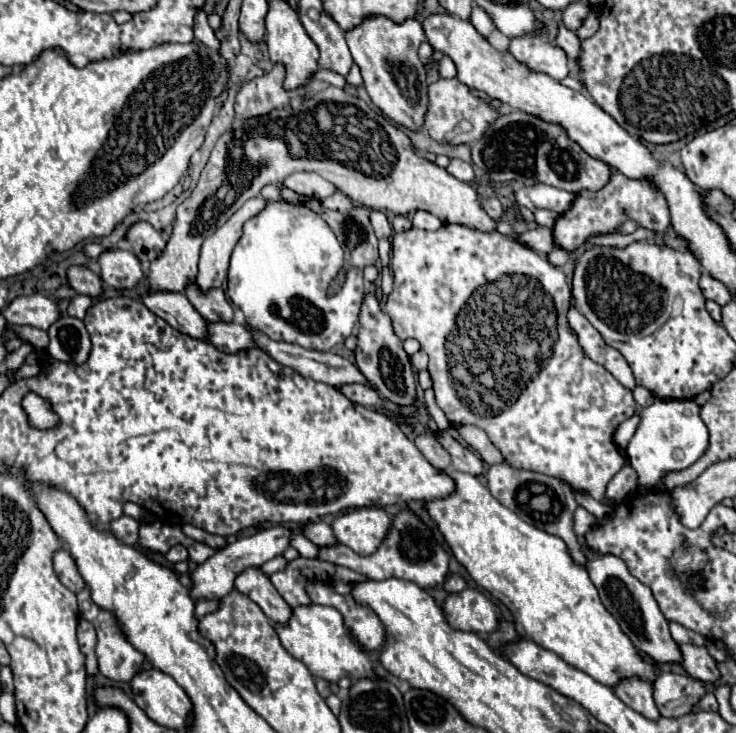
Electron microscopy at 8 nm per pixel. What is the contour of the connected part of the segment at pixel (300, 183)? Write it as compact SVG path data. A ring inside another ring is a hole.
M315 172L291 174L289 178L285 178L285 186L301 196L309 196L309 198L317 198L317 200L323 200L337 192L337 188L331 182L327 182L325 178L321 178Z

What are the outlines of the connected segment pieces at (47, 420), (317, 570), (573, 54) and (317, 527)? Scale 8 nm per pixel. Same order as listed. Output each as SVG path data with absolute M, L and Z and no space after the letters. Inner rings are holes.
M27 394L23 398L23 408L25 408L27 416L29 416L31 426L35 426L35 428L51 428L51 426L57 426L59 424L59 418L51 410L49 402L43 400L37 394Z
M299 556L297 560L291 560L285 570L271 574L271 582L289 606L301 606L311 602L305 592L311 576L331 576L335 574L335 568L335 564L329 564L325 560Z
M563 24L559 26L559 34L557 34L557 46L567 54L569 60L577 62L579 54L581 54L581 40L575 36L575 32L567 30Z
M325 522L305 524L305 526L303 526L303 534L305 534L315 546L319 546L319 548L321 548L321 546L333 546L333 544L337 544L337 538L335 538L331 526L325 524Z

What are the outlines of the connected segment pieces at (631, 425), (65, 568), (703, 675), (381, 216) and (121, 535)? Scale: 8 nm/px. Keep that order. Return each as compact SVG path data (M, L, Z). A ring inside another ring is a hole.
M635 414L633 418L629 418L629 420L625 420L623 424L619 424L619 428L617 428L617 432L613 434L613 442L617 444L617 440L623 440L621 444L625 444L625 448L627 448L627 444L629 444L629 440L631 440L631 436L633 436L633 432L635 432L635 428L637 428L637 422L639 422L639 416Z
M59 550L53 558L55 564L55 572L59 576L59 580L71 590L71 592L81 592L85 588L85 580L81 578L77 564L73 560L73 556L67 550Z
M679 644L681 648L681 666L683 670L693 676L699 678L703 682L715 682L719 678L719 670L717 670L717 662L709 656L705 646L693 646L693 644Z
M373 210L371 212L371 224L375 228L375 236L377 238L389 238L393 234L393 228L385 216L385 212L379 212L379 210Z
M121 516L121 518L117 518L117 520L113 520L109 526L107 526L107 530L113 534L113 536L117 536L123 544L129 544L129 546L135 546L137 544L137 530L139 530L139 522L137 520L133 520L133 518L129 518L129 516Z

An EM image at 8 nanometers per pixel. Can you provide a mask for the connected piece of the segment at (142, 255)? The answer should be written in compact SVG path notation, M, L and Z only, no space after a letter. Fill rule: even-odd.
M135 222L125 234L125 240L133 246L133 254L139 258L145 276L149 273L151 260L155 260L165 248L165 240L149 222Z

